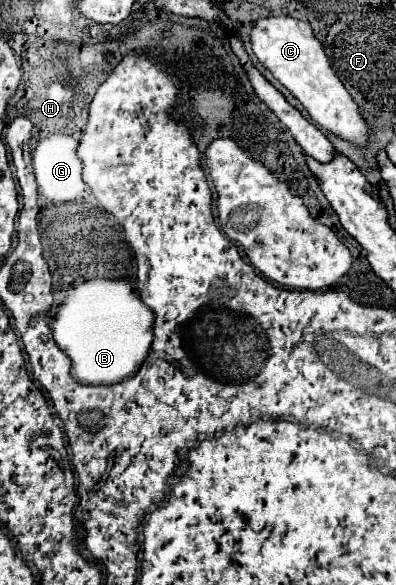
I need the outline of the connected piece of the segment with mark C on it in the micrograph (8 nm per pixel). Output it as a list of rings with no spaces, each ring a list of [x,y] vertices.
[[[270,16],[254,22],[250,32],[252,52],[264,68],[308,110],[308,114],[326,130],[336,136],[364,146],[368,140],[368,124],[360,118],[358,106],[340,82],[340,78],[330,68],[322,44],[314,38],[312,28],[306,22],[294,20],[290,16]]]

